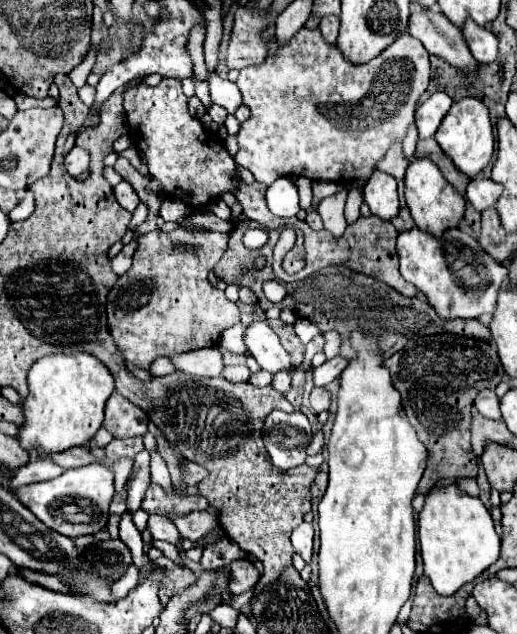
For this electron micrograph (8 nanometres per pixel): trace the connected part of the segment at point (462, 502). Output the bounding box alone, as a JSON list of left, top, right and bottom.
[417,485,501,595]

